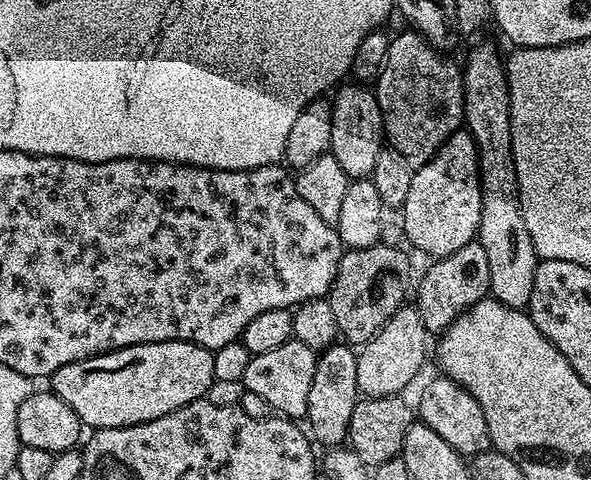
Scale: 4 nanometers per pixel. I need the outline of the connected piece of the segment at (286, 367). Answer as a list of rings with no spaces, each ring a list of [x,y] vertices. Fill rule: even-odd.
[[[291,339],[286,345],[278,345],[278,349],[270,349],[270,353],[253,355],[250,365],[246,365],[243,390],[258,393],[258,397],[268,401],[281,416],[293,421],[303,420],[308,414],[310,385],[314,381],[317,358],[317,352],[311,351],[297,339]]]

